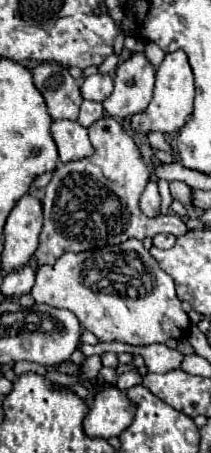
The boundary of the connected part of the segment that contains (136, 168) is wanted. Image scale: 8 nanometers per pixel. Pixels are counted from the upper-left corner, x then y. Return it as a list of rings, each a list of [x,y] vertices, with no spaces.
[[[103,116],[89,128],[89,140],[95,152],[83,160],[57,164],[53,180],[43,194],[43,230],[41,246],[35,252],[39,266],[53,264],[65,252],[83,252],[107,244],[121,244],[127,238],[153,238],[159,232],[183,236],[189,232],[179,216],[147,218],[139,210],[139,196],[145,190],[151,172],[119,120]]]

